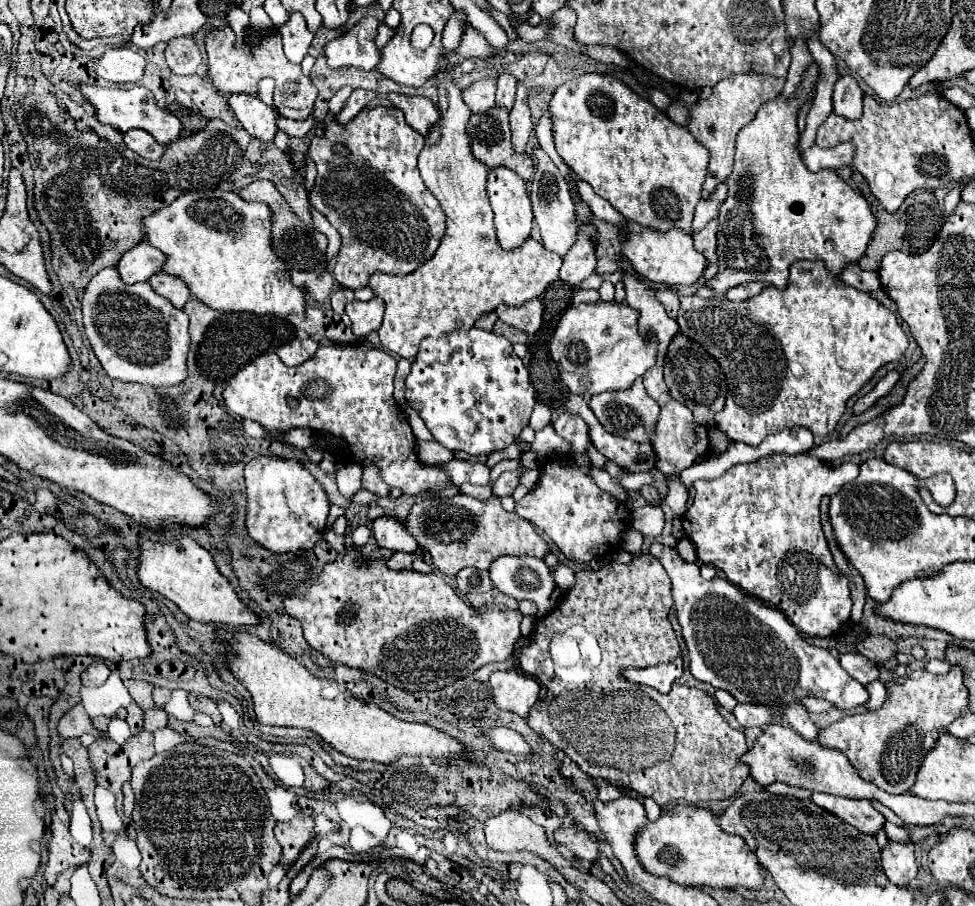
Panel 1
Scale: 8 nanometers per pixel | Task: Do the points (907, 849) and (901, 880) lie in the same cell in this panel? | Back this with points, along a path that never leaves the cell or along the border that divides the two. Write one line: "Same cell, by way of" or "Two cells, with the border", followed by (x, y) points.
Same cell, by way of (902, 865)

